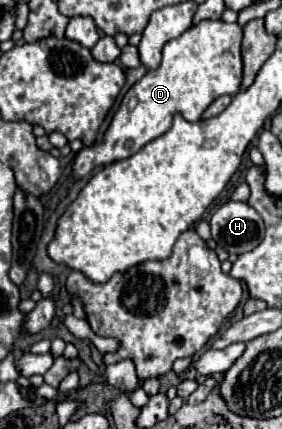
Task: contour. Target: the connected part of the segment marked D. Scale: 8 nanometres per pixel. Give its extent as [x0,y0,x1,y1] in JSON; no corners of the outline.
[73,19,243,179]

